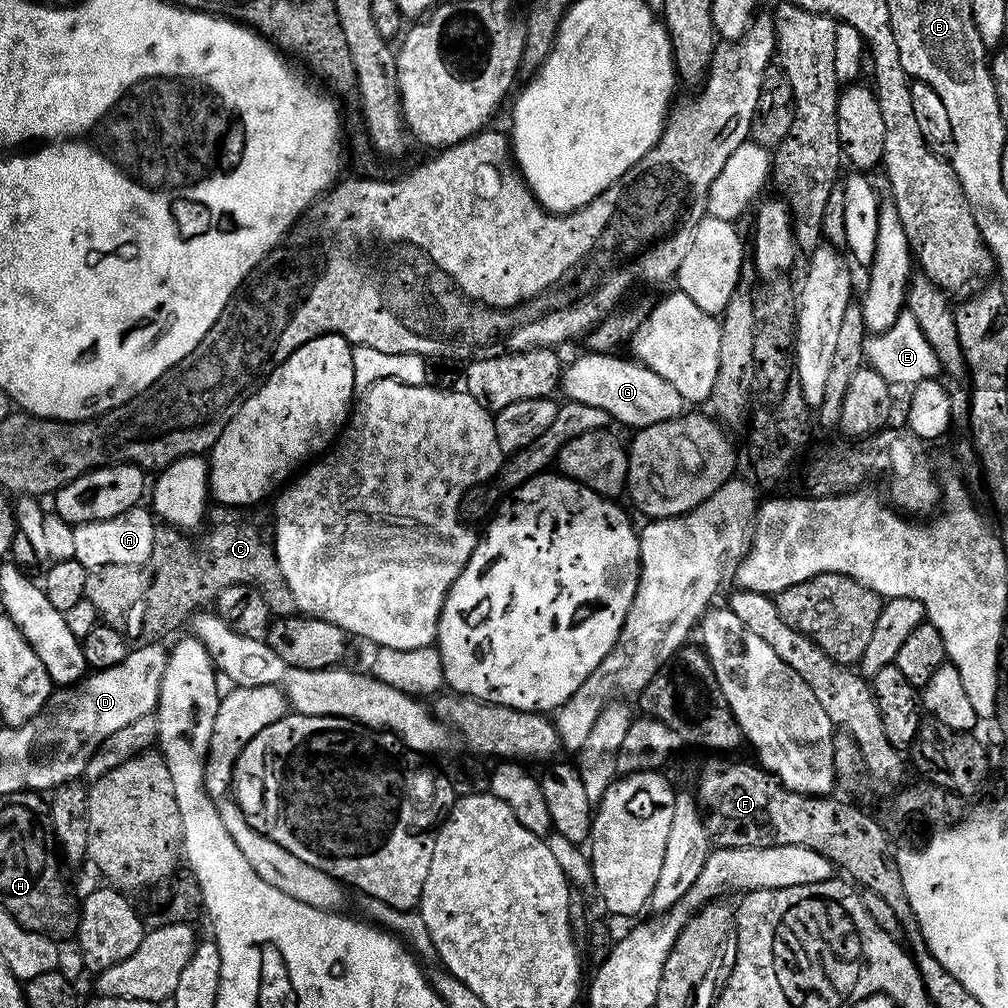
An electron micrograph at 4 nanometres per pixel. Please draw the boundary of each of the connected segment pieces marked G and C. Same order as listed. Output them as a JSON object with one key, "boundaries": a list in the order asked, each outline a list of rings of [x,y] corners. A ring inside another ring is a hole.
{"boundaries":[[[[584,354],[581,360],[567,365],[562,376],[562,392],[574,404],[594,406],[594,410],[608,413],[613,421],[631,430],[649,428],[655,424],[679,421],[686,402],[666,378],[654,374],[635,359],[619,360],[616,354]]],[[[260,506],[217,507],[210,516],[212,529],[205,534],[201,544],[191,544],[184,537],[187,535],[171,526],[157,527],[156,545],[150,561],[152,572],[144,610],[139,617],[140,636],[144,644],[167,641],[176,624],[186,623],[188,615],[190,620],[193,614],[211,605],[222,590],[230,590],[230,586],[239,584],[246,584],[260,592],[262,598],[266,598],[273,617],[297,615],[294,594],[290,594],[290,586],[276,562],[276,525],[273,517],[269,513],[267,516],[262,509]]]]}

